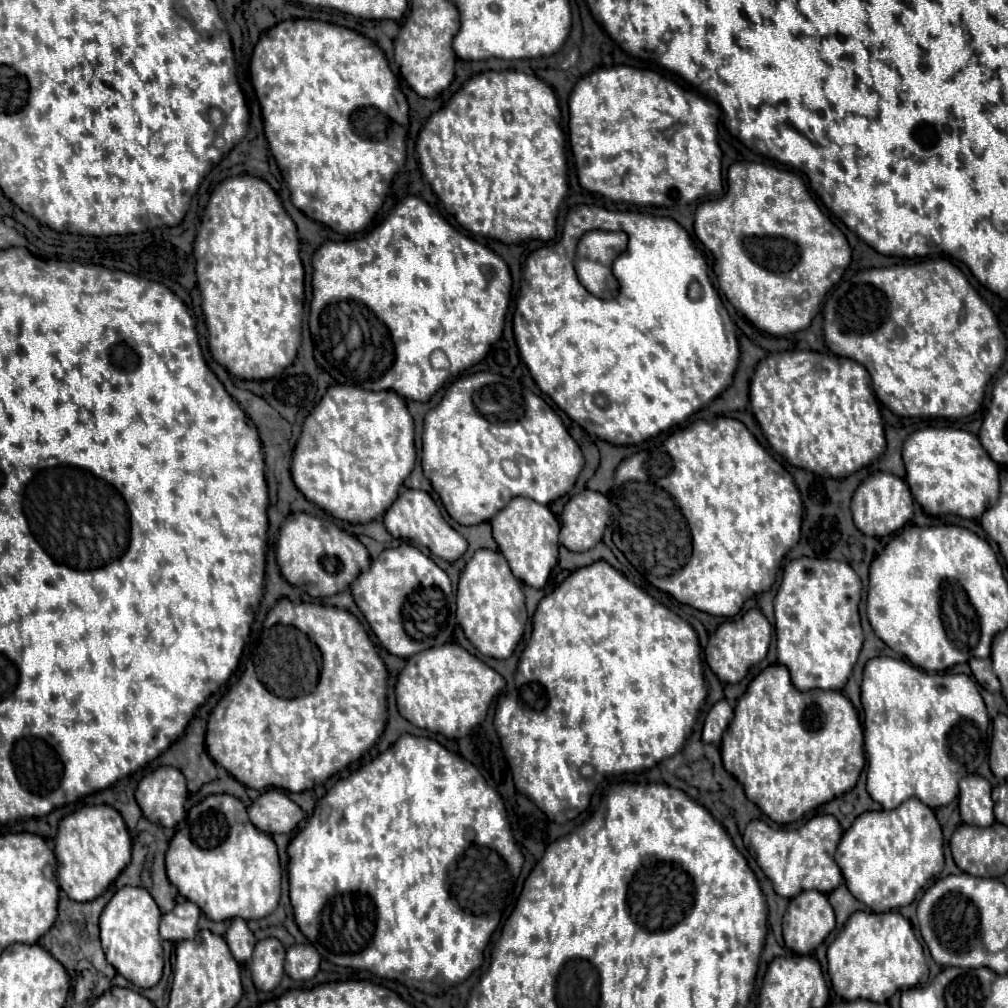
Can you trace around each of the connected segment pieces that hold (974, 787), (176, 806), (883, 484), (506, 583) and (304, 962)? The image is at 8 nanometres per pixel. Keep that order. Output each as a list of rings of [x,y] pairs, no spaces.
[[[966,776],[958,784],[960,788],[960,816],[964,824],[990,826],[994,822],[992,812],[992,786],[984,776]]]
[[[160,766],[138,782],[136,800],[144,816],[160,826],[176,826],[186,810],[184,802],[188,798],[186,778],[178,768]]]
[[[876,472],[872,476],[868,476],[854,492],[852,496],[852,504],[850,504],[852,516],[854,516],[854,524],[858,526],[860,532],[868,534],[868,536],[876,536],[876,538],[884,538],[890,536],[898,530],[902,530],[914,514],[914,498],[910,494],[910,488],[906,486],[906,482],[890,472]]]
[[[478,550],[460,574],[456,592],[456,618],[466,634],[466,638],[484,656],[508,658],[518,640],[522,638],[526,624],[524,592],[518,578],[514,578],[506,558],[494,550]]]
[[[294,944],[288,948],[284,972],[292,980],[310,980],[320,966],[320,954],[314,950],[314,946],[306,944]]]

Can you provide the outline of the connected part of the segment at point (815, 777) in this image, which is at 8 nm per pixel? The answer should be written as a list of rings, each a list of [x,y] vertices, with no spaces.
[[[782,664],[764,668],[738,698],[734,720],[722,738],[720,752],[724,768],[744,786],[746,796],[780,824],[796,822],[814,808],[852,790],[866,762],[862,726],[848,696],[840,690],[800,692],[792,684],[788,668]]]

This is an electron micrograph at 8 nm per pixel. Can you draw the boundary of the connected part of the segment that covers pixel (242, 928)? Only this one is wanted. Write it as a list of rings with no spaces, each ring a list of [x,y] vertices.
[[[234,918],[228,932],[224,934],[230,950],[232,950],[232,956],[240,962],[240,964],[246,964],[252,956],[252,950],[254,950],[254,944],[256,944],[256,938],[252,934],[252,930],[248,928],[246,920],[244,918]]]

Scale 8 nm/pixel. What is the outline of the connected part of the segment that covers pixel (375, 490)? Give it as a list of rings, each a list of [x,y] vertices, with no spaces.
[[[336,384],[326,390],[314,412],[306,418],[302,436],[292,458],[292,478],[298,490],[338,520],[370,522],[380,518],[398,496],[398,488],[412,472],[416,462],[414,420],[406,408],[406,400],[394,390],[362,390],[358,386]]]

